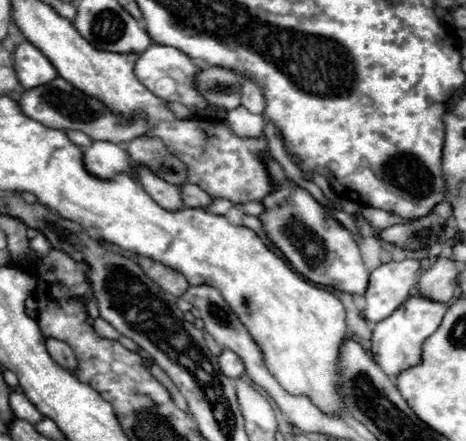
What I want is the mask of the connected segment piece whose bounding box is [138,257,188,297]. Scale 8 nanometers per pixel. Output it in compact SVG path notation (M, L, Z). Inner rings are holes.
M138 257L138 263L140 263L140 267L144 267L148 277L158 281L158 285L164 291L170 291L172 295L180 297L188 289L188 281L182 273L178 273L178 271L174 271L162 263L156 263L154 259L146 259L146 257Z

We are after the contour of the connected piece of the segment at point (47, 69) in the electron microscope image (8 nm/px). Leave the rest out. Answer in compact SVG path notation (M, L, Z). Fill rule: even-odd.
M28 41L20 43L14 51L14 71L24 89L34 89L58 77L54 65Z

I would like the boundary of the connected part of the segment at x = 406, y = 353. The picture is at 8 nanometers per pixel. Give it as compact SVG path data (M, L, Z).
M418 291L410 293L410 297L386 319L374 325L374 335L372 335L372 355L380 369L396 377L404 367L412 367L412 363L420 363L420 343L436 331L440 325L440 319L444 317L444 311L448 311L446 303L438 303L432 299L426 299L418 295Z

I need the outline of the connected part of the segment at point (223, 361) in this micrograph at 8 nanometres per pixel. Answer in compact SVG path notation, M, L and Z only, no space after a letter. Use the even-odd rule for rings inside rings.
M222 349L222 353L218 355L218 365L220 365L220 371L224 373L224 375L228 375L228 377L242 377L242 373L244 373L244 363L242 363L242 359L236 355L236 353L232 353L232 351L228 351L228 349Z

